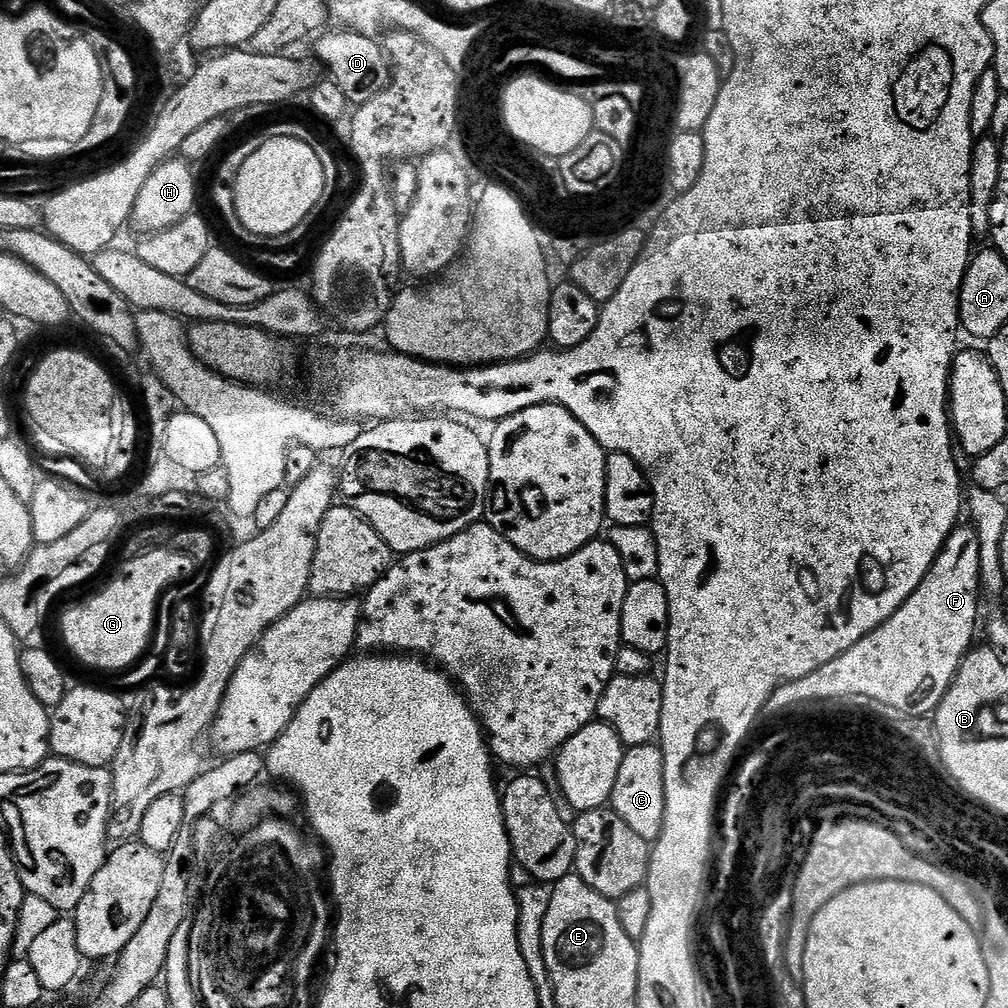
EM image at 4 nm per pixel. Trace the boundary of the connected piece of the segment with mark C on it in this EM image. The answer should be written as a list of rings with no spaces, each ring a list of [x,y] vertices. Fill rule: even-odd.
[[[655,743],[625,751],[622,766],[618,766],[618,782],[614,782],[610,807],[634,834],[638,834],[638,838],[654,842],[660,837],[666,814],[666,786],[664,752]]]

